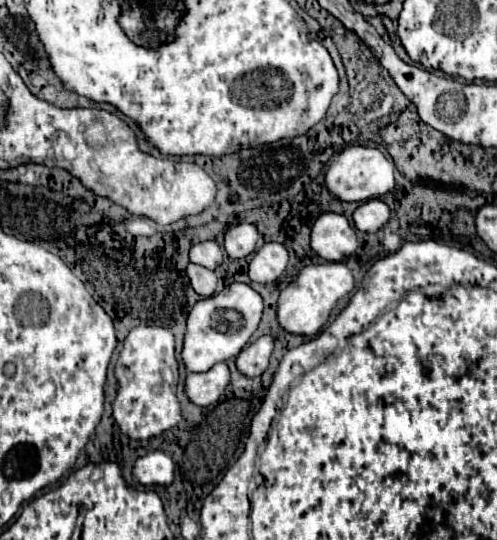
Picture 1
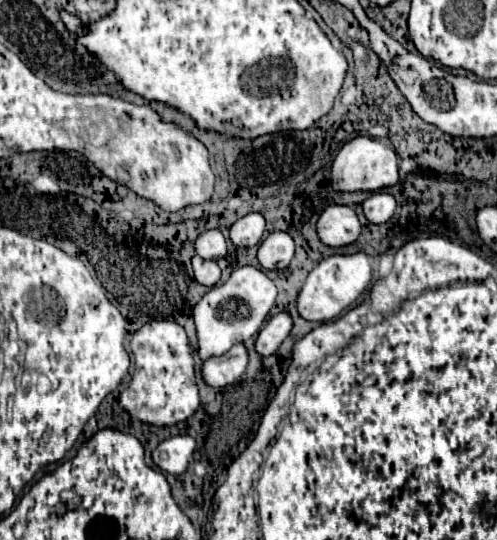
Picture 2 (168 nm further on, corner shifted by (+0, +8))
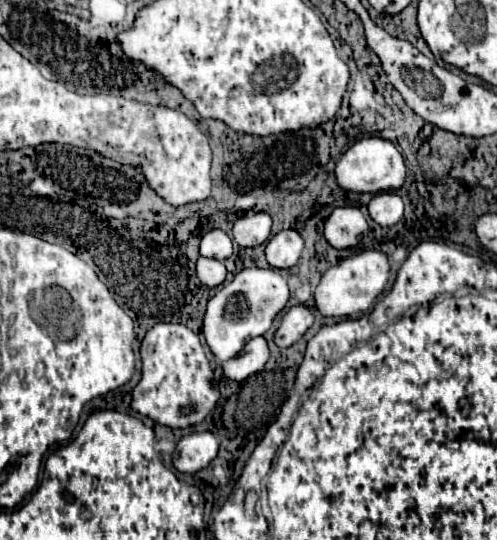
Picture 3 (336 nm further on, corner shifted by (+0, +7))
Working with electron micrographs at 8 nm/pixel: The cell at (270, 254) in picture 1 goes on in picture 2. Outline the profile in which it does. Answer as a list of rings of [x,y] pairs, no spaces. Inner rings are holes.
[[[272,232],[258,250],[258,260],[266,270],[284,270],[294,258],[294,240],[286,232]]]

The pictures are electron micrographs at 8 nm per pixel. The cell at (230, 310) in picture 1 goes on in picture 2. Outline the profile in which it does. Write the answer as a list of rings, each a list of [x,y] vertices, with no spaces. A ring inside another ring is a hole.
[[[254,266],[236,267],[230,280],[222,286],[214,286],[196,306],[194,306],[194,322],[198,332],[198,354],[202,360],[222,356],[238,342],[246,342],[256,336],[264,324],[264,318],[272,310],[276,302],[278,290],[276,284]]]

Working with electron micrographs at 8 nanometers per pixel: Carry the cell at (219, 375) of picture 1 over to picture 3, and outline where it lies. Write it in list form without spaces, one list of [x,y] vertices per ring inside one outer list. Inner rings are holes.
[[[258,337],[258,339],[250,339],[244,349],[234,357],[234,359],[228,359],[220,365],[222,369],[222,375],[226,379],[232,379],[232,381],[244,381],[246,377],[254,375],[256,371],[260,371],[266,361],[270,357],[270,351],[268,351],[268,345],[264,341],[264,337]]]

